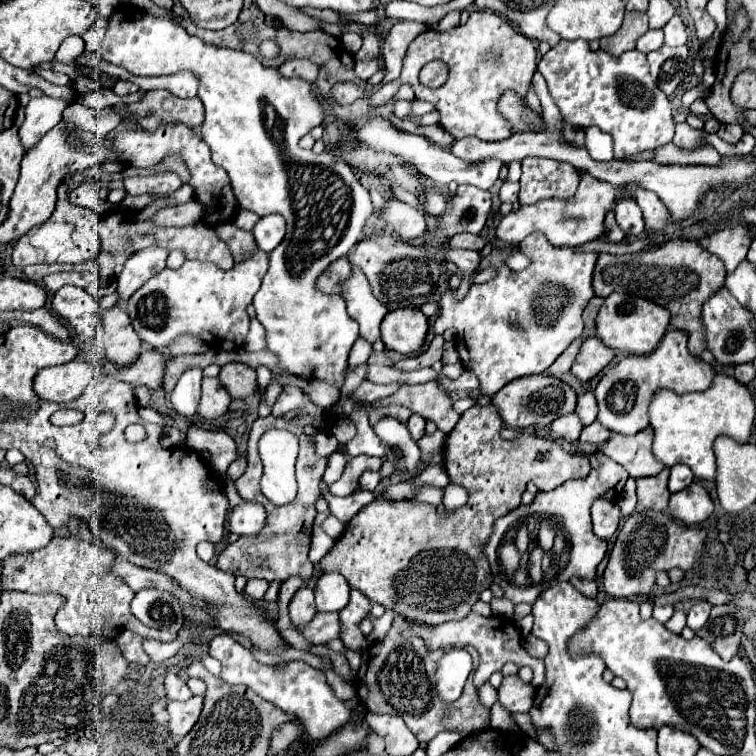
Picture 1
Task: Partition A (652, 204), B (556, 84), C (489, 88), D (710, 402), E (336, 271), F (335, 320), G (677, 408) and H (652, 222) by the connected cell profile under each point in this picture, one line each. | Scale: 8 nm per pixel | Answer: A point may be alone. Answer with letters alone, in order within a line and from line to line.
A H
B
C
D G
E
F

